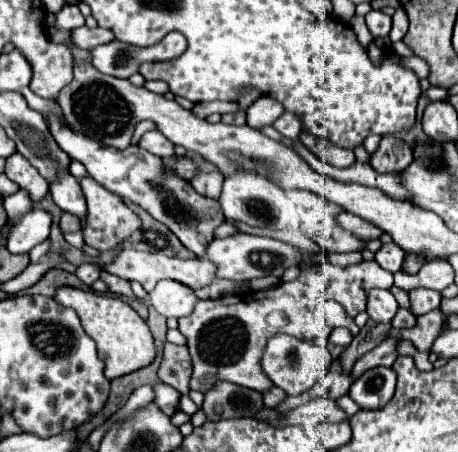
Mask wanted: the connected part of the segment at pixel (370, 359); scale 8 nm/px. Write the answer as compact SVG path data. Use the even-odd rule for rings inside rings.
M386 338L384 342L380 342L374 350L366 352L352 368L352 376L358 378L360 374L364 374L366 370L370 368L376 368L376 366L392 366L398 358L398 352L396 352L396 344L398 340L396 338Z

